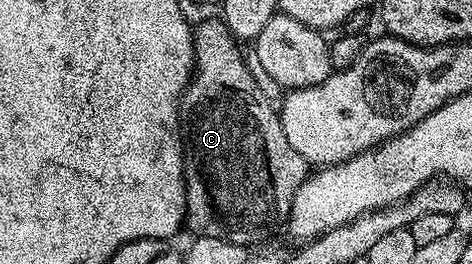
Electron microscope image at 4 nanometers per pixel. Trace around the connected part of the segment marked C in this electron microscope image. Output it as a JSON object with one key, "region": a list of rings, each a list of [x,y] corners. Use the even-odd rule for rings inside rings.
{"region":[[[219,16],[208,17],[205,21],[195,22],[192,25],[192,42],[194,43],[194,55],[196,56],[196,67],[192,70],[192,80],[188,82],[188,88],[184,91],[184,96],[180,98],[180,132],[182,134],[182,148],[184,150],[184,216],[187,228],[193,229],[196,237],[221,237],[230,243],[238,243],[245,247],[252,247],[255,241],[260,241],[263,237],[268,237],[276,228],[283,226],[287,222],[288,215],[292,211],[292,200],[302,187],[304,180],[310,175],[310,166],[290,143],[286,143],[286,135],[280,126],[280,118],[273,102],[263,97],[258,86],[251,78],[250,68],[245,61],[245,54],[242,52],[238,39],[224,25]]]}

